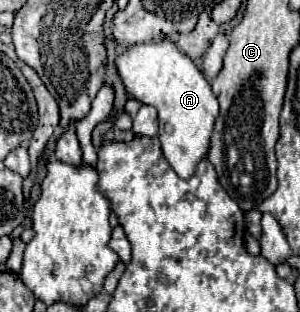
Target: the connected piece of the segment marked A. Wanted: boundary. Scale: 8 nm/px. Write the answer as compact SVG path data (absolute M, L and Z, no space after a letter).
M169 39L131 47L117 59L117 69L129 97L139 99L141 103L153 103L153 107L157 107L159 139L165 159L179 177L189 179L195 173L197 163L207 157L211 133L219 115L219 103L205 75L199 71L193 59L183 55Z

